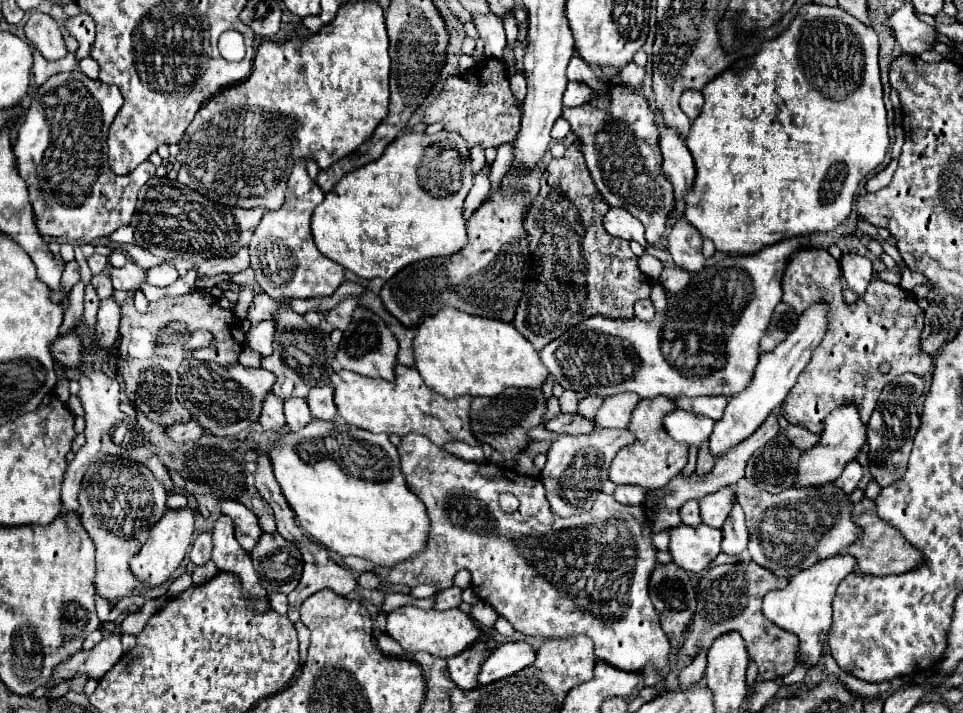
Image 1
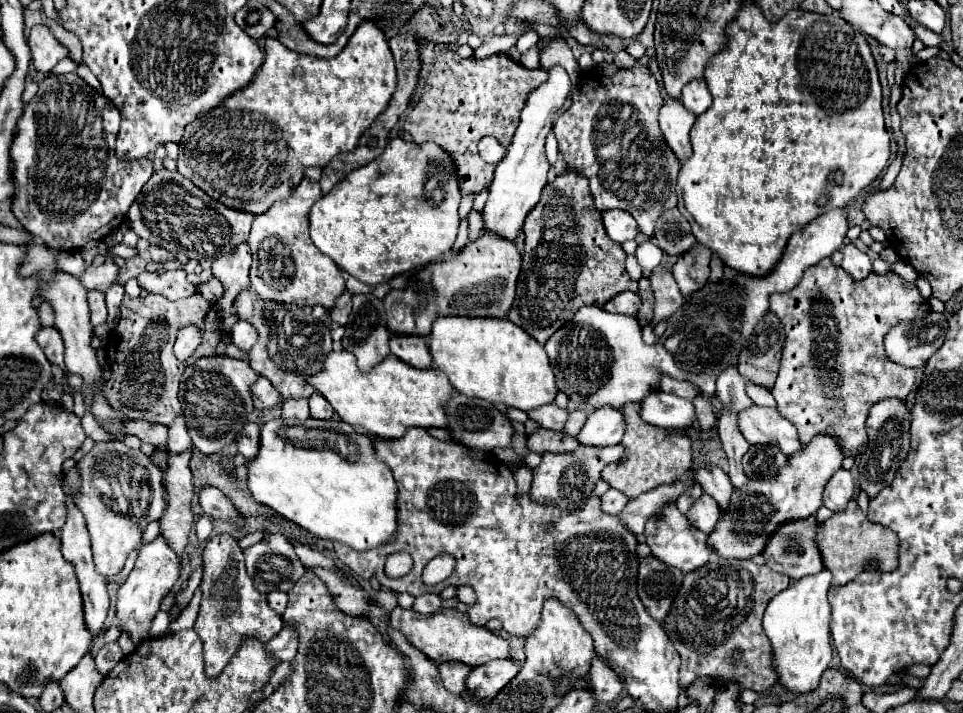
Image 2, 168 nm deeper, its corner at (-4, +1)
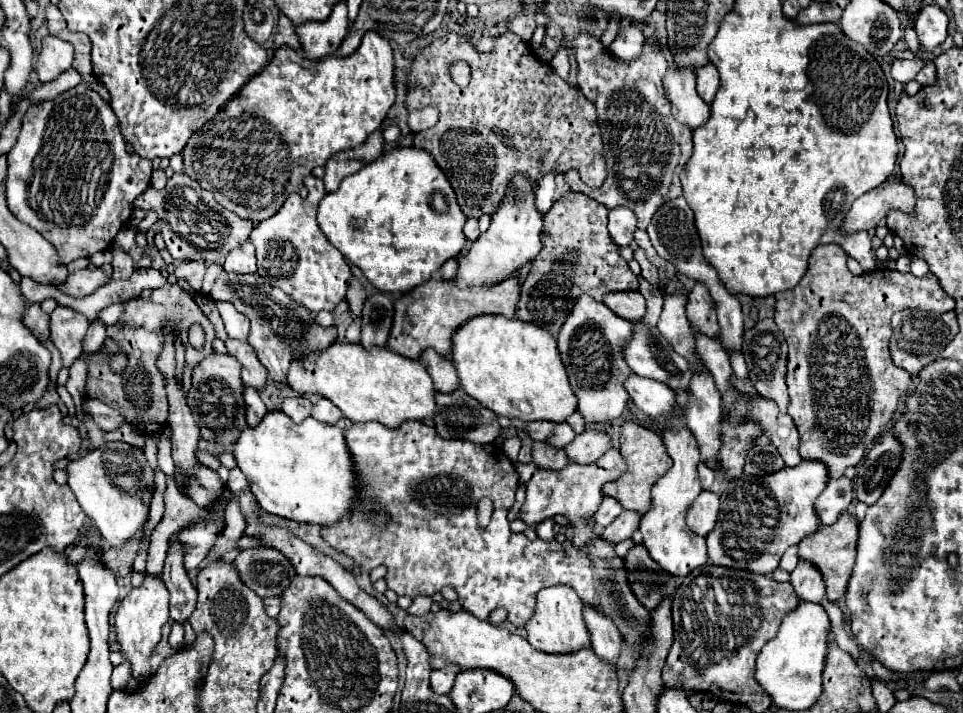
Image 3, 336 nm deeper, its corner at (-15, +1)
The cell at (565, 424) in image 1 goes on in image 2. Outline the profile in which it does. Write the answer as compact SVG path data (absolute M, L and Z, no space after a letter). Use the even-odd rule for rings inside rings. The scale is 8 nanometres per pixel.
M536 430L528 438L528 448L532 452L544 454L544 452L572 452L578 448L576 436L566 436L564 432L556 430Z

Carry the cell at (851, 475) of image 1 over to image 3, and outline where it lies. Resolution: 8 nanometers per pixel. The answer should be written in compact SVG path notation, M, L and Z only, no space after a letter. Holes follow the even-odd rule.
M849 478L831 480L815 500L815 514L821 524L833 524L853 500L853 482Z

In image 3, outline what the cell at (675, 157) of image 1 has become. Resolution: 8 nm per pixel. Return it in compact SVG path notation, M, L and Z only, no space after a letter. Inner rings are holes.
M667 68L663 78L663 90L671 102L677 122L687 124L691 130L703 126L709 118L709 106L699 98L695 90L695 70Z

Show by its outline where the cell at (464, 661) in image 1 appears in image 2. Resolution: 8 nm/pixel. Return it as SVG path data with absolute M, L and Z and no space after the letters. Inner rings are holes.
M444 664L440 666L440 676L442 676L446 690L450 690L452 694L458 694L458 696L462 696L466 692L464 678L468 678L468 674L470 674L470 670L444 670Z

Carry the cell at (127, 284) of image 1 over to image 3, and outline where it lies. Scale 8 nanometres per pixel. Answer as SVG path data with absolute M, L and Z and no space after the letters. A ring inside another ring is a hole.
M97 268L79 270L79 272L69 274L65 278L63 286L59 286L59 290L67 296L73 296L73 298L85 298L85 296L93 294L99 286L103 286L105 278L107 278L107 274Z

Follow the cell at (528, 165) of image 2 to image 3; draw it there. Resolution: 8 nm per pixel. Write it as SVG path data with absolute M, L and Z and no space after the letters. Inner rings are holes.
M517 174L507 198L501 202L499 210L491 218L491 226L485 234L481 234L471 248L457 258L459 270L455 276L455 284L463 286L495 286L515 272L519 272L527 262L531 262L541 250L541 226L543 216L535 208L535 190L525 174Z

